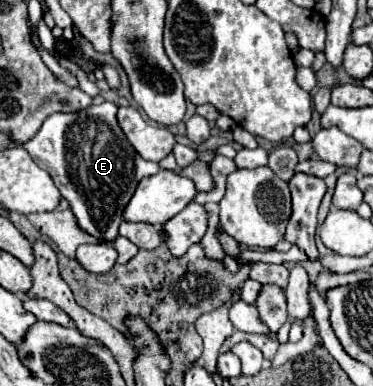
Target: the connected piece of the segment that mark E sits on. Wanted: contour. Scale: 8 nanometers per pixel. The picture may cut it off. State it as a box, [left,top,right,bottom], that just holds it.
[22,101,160,241]

